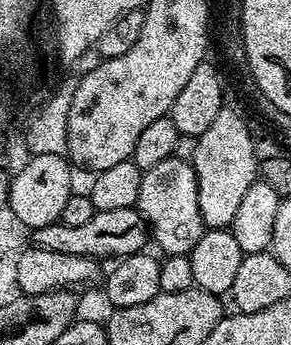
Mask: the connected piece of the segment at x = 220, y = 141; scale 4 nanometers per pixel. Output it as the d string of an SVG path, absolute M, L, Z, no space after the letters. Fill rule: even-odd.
M225 108L214 116L214 124L210 124L210 128L206 128L206 132L202 132L196 140L191 164L196 173L198 208L202 208L205 227L231 227L250 184L258 181L256 145L248 130L248 123L249 119L243 118L238 111Z

